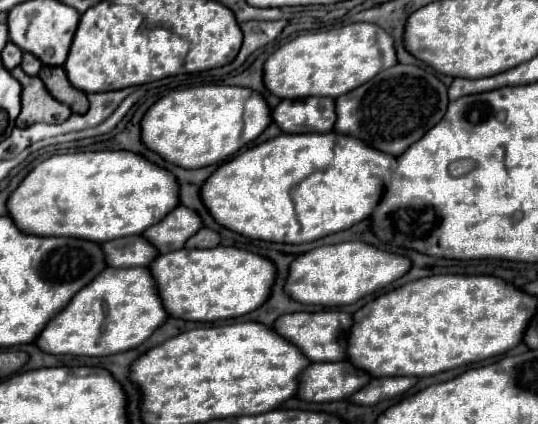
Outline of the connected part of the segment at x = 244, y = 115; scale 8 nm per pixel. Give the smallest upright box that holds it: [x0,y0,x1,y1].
[141,85,271,169]

